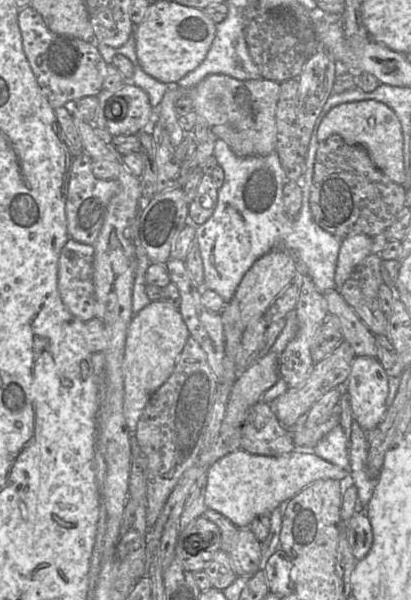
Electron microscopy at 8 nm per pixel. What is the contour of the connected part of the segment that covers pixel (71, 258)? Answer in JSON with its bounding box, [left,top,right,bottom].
[57,238,95,322]

